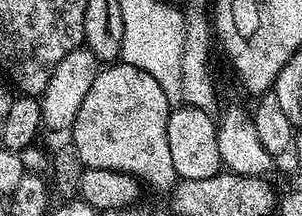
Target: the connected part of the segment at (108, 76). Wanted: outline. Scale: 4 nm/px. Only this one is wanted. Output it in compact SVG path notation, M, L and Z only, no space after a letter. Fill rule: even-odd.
M124 63L106 64L98 72L95 83L91 83L91 91L87 91L87 99L83 99L79 115L73 121L72 148L77 150L84 168L107 168L111 171L127 172L148 188L150 185L164 195L168 194L179 181L175 163L171 163L171 150L167 147L167 119L170 112L171 106L163 87L159 87L159 83L155 83L155 79L147 75L147 71L139 71L139 67Z

